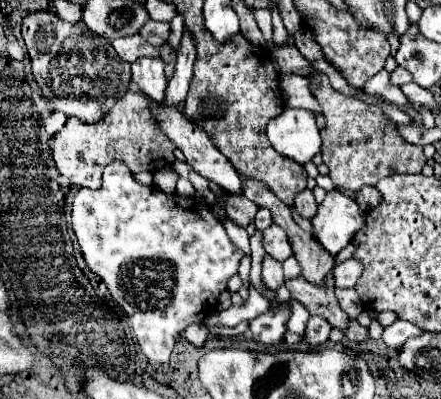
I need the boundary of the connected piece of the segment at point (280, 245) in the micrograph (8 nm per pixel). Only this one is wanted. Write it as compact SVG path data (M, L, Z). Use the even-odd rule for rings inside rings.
M270 225L264 231L262 247L264 247L264 251L272 259L276 259L280 263L284 263L288 257L292 257L292 249L290 249L290 243L288 243L288 235L278 225Z

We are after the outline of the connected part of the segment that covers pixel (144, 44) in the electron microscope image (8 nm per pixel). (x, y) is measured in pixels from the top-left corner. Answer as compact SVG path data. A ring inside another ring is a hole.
M140 35L118 37L112 41L112 47L114 47L116 55L128 63L134 63L140 57L158 57L160 55L158 49L152 47L148 41L144 41Z

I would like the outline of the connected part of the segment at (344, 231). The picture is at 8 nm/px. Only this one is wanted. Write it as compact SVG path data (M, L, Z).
M328 191L326 199L318 205L316 215L310 219L312 237L336 257L352 239L352 235L364 227L364 211L352 197L340 191Z

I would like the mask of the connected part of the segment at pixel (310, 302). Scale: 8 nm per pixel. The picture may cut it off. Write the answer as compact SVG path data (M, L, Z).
M332 273L326 279L326 287L316 287L308 281L304 281L302 277L296 279L286 279L284 281L286 289L290 291L292 299L302 303L310 315L320 315L324 317L332 327L346 327L348 325L348 317L346 313L340 309L334 289L332 289Z

